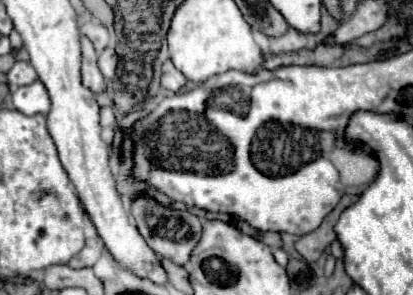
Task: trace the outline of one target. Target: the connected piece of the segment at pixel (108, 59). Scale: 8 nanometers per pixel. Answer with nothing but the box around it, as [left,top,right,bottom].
[99,47,117,79]

